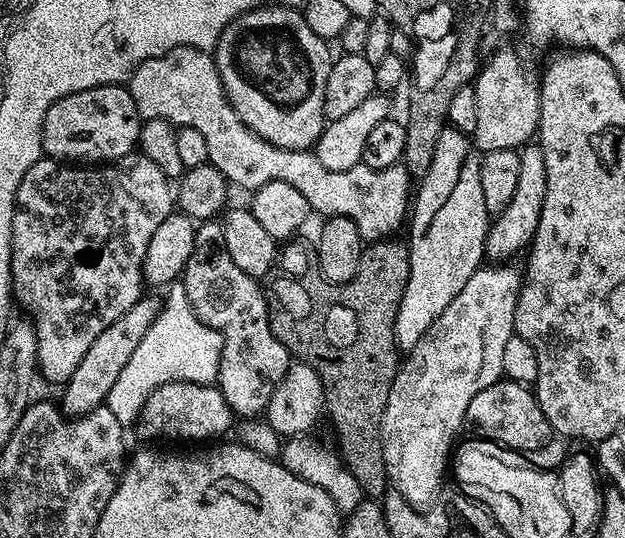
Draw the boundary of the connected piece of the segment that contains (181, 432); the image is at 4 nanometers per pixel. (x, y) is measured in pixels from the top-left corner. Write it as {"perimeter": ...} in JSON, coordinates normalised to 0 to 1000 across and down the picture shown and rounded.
{"perimeter":[[[270,712],[250,723],[237,738],[221,773],[218,799],[227,816],[293,816],[317,823],[322,816],[342,816],[368,794],[371,766],[347,717],[328,712]]]}

